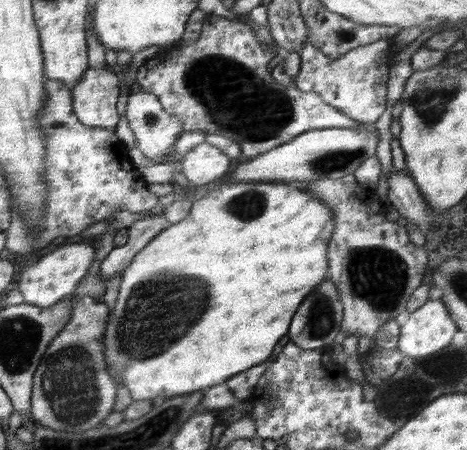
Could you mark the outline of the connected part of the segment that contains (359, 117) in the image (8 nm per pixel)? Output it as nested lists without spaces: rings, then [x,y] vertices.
[[[381,40],[347,52],[338,59],[322,54],[311,42],[299,51],[300,69],[295,86],[300,91],[319,93],[323,100],[361,124],[373,125],[386,110],[391,40]]]

